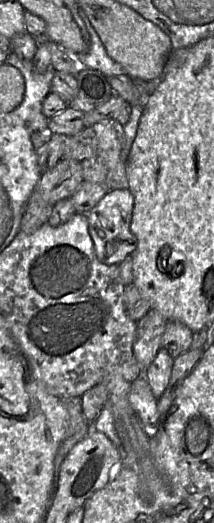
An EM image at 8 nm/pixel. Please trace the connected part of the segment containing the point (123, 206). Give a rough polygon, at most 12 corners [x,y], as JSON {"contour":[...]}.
{"contour":[[108,191],[87,212],[97,259],[119,264],[136,248],[134,196]]}

